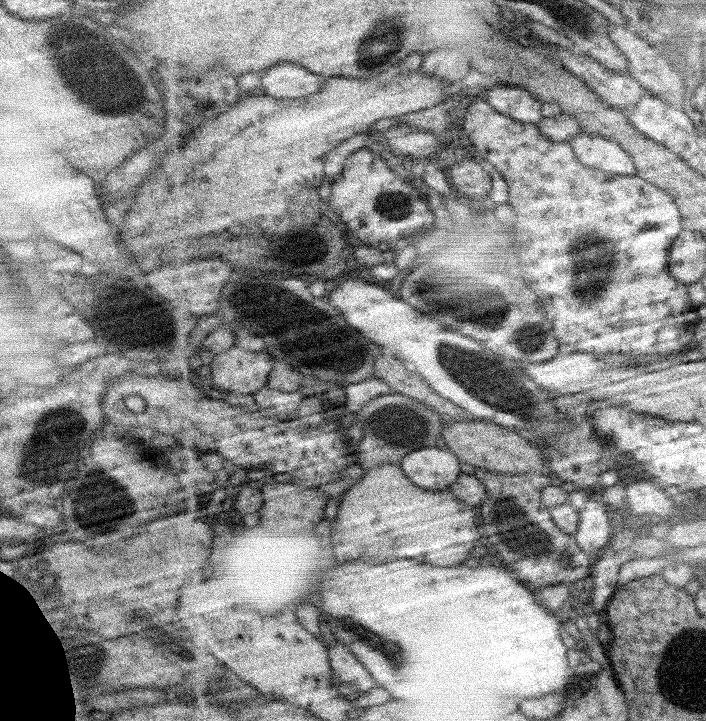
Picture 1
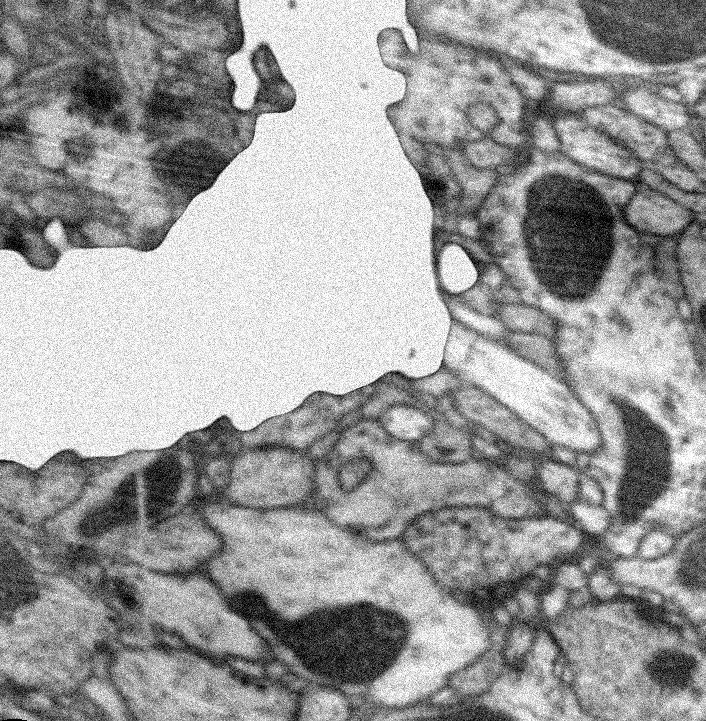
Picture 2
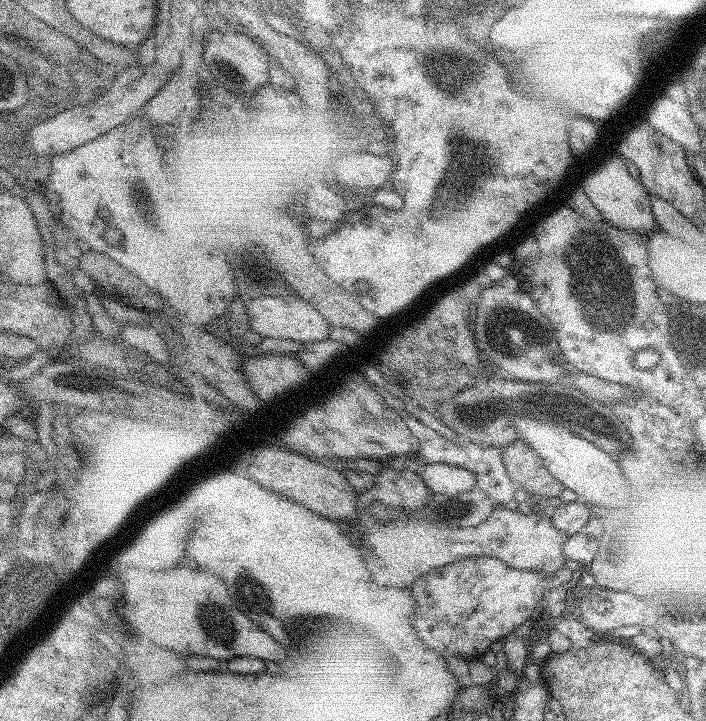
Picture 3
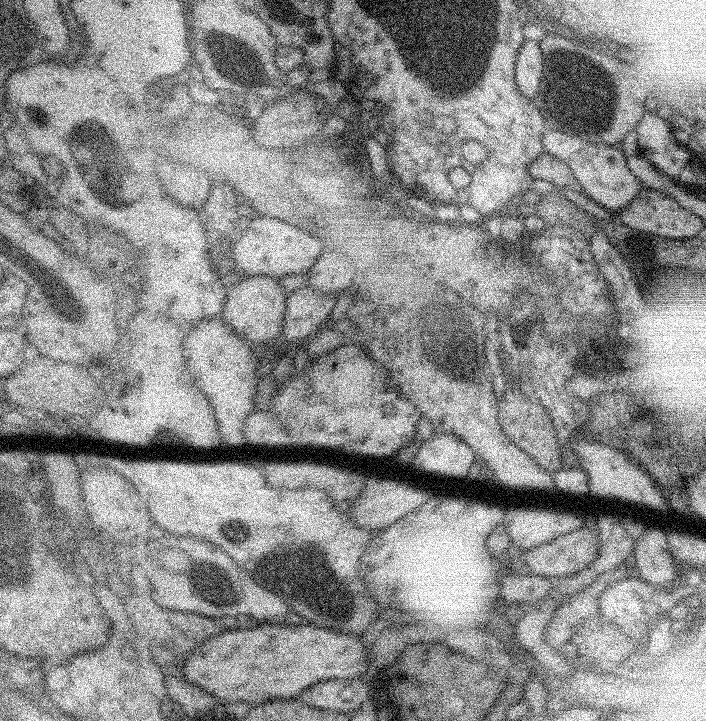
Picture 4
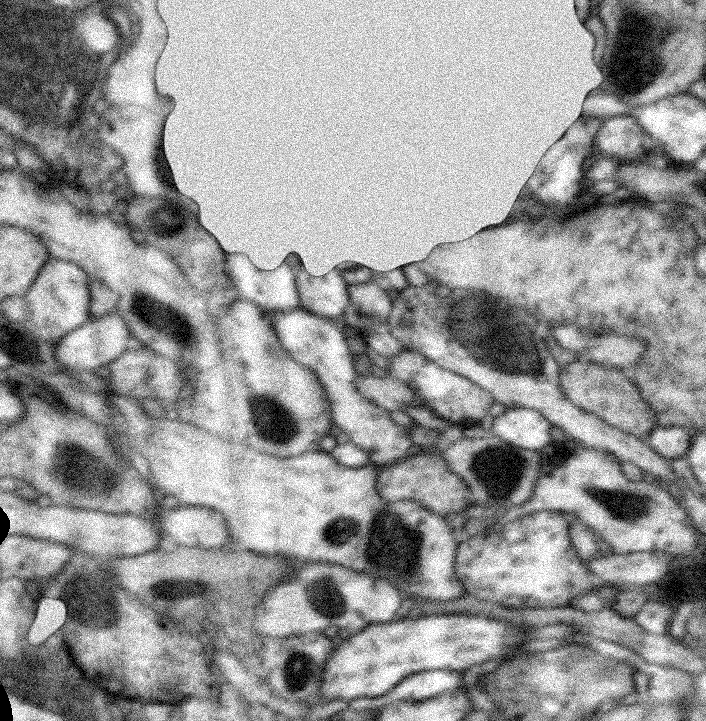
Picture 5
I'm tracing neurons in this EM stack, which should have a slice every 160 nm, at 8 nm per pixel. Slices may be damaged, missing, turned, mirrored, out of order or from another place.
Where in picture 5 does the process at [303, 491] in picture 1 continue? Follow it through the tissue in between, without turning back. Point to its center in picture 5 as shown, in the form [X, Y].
[424, 476]

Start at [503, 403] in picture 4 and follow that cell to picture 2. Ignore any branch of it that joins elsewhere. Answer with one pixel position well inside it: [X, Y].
[480, 407]

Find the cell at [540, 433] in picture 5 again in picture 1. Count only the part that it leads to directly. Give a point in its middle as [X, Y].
[433, 468]

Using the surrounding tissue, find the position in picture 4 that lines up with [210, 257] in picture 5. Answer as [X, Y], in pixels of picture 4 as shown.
[146, 273]

